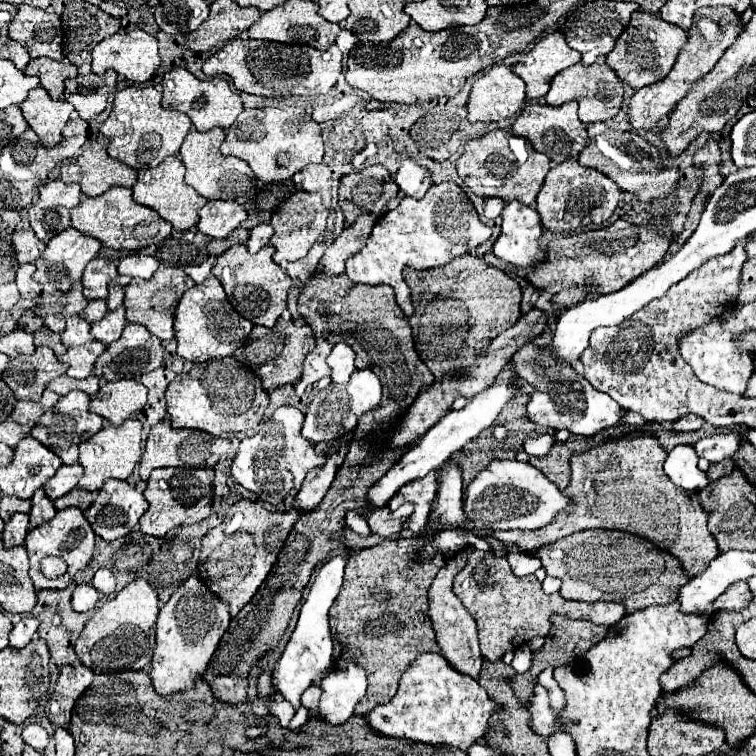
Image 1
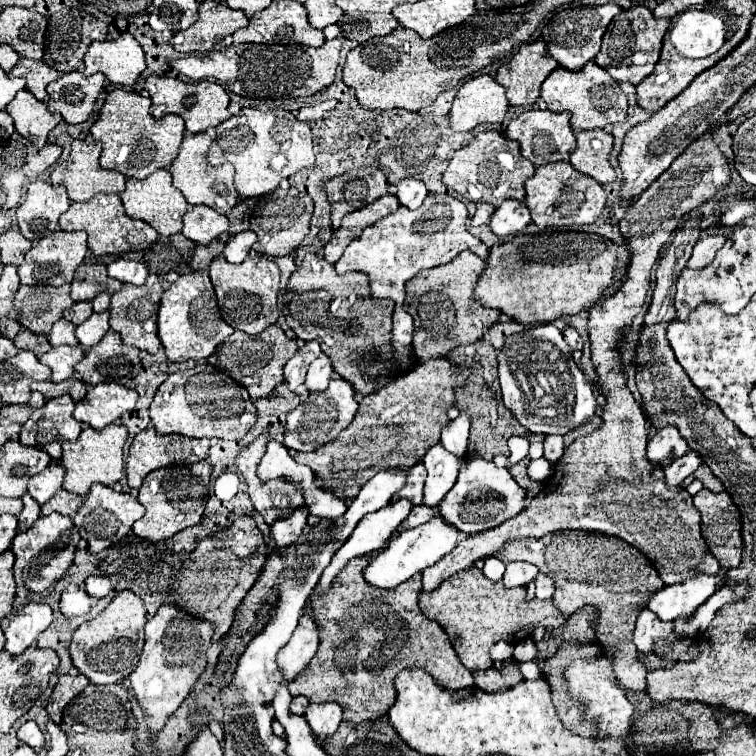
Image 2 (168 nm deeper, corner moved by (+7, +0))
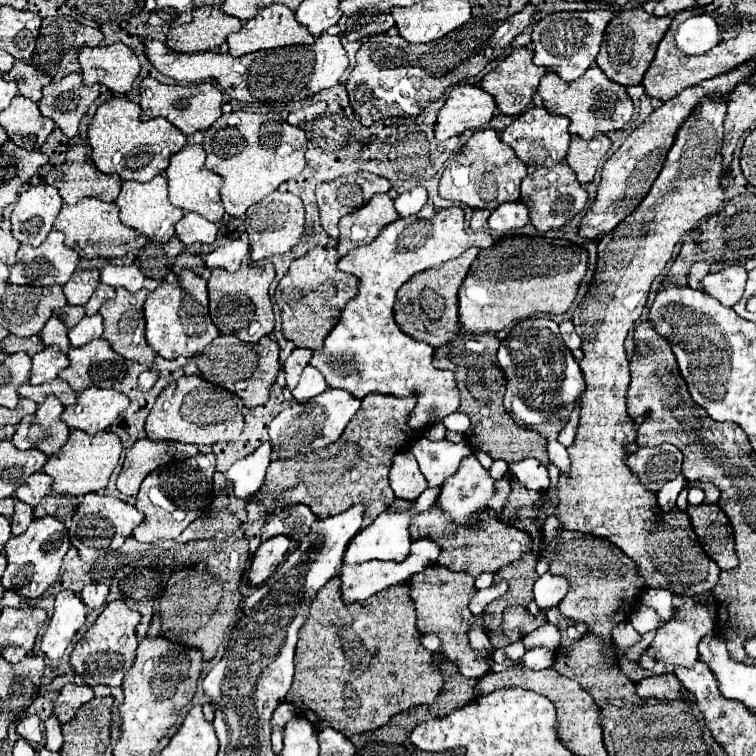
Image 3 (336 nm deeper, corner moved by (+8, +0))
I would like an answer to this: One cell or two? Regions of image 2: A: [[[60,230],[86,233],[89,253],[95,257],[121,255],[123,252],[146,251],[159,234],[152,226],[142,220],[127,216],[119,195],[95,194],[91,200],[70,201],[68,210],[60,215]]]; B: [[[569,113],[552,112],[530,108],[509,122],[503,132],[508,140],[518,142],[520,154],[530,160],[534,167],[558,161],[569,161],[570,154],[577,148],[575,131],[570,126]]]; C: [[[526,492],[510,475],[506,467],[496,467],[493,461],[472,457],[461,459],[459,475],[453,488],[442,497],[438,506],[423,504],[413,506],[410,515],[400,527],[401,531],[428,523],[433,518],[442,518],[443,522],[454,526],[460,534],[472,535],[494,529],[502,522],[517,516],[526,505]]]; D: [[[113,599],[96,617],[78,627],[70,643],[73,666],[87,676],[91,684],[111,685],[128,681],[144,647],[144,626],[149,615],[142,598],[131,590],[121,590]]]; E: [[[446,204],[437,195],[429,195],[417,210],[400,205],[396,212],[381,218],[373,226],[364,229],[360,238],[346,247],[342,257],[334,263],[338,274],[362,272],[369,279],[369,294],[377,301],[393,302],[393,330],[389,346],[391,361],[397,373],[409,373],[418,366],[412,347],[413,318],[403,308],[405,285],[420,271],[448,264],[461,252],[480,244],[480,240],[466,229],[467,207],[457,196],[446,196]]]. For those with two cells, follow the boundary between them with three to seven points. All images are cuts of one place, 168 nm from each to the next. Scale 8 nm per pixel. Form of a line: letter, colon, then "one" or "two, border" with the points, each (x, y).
A: one
B: one
C: one
D: one
E: one

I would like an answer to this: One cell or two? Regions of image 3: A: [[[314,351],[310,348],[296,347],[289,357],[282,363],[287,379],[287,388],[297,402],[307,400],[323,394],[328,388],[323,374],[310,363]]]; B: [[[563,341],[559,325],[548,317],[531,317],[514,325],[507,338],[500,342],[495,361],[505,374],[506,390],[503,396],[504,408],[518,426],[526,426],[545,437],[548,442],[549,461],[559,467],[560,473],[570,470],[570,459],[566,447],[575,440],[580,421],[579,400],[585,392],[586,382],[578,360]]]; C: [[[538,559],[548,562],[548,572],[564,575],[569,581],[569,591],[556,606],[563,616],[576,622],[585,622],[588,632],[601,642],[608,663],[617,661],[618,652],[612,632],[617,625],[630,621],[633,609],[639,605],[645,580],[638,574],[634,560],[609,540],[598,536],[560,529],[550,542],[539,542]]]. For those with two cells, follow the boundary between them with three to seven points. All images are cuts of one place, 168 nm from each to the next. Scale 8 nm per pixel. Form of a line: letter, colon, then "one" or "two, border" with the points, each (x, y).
A: two, border (309, 362), (300, 373), (293, 391)
B: two, border (577, 407), (570, 413), (568, 420), (557, 435), (557, 440), (566, 446)
C: one

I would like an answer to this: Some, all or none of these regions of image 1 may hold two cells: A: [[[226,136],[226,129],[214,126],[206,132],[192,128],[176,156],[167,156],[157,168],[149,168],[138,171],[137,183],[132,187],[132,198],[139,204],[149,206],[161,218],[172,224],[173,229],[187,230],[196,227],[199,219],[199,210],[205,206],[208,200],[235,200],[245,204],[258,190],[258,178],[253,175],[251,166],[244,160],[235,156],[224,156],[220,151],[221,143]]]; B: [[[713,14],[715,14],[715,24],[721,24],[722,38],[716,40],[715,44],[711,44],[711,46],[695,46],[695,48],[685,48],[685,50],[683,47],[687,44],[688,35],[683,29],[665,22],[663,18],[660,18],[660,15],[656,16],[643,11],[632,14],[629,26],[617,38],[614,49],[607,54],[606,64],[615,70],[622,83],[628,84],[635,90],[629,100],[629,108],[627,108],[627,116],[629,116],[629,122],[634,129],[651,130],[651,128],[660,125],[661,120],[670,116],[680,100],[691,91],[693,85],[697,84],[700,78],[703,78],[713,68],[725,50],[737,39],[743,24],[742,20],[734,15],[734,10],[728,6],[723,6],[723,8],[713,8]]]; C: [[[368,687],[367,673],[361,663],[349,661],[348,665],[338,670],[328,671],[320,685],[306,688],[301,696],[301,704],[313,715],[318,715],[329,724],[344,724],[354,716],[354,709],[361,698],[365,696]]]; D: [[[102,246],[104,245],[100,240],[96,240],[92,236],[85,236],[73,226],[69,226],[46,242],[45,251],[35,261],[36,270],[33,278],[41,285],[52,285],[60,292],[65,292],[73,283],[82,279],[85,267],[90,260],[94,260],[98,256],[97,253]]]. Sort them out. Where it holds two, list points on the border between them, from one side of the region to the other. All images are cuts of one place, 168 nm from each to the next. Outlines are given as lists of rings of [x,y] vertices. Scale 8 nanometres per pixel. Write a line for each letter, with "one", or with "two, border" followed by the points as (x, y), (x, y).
A: two, border (178, 155), (185, 169), (183, 179), (207, 200)
B: two, border (682, 49), (678, 53), (671, 69), (664, 77), (643, 87), (638, 87), (635, 90)
C: two, border (320, 684), (322, 693), (317, 704), (317, 713)
D: one

